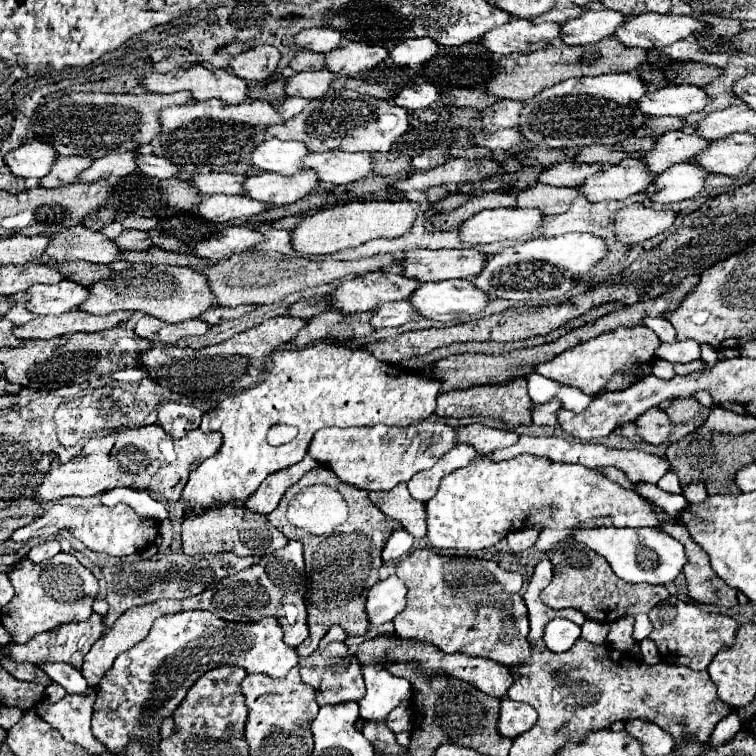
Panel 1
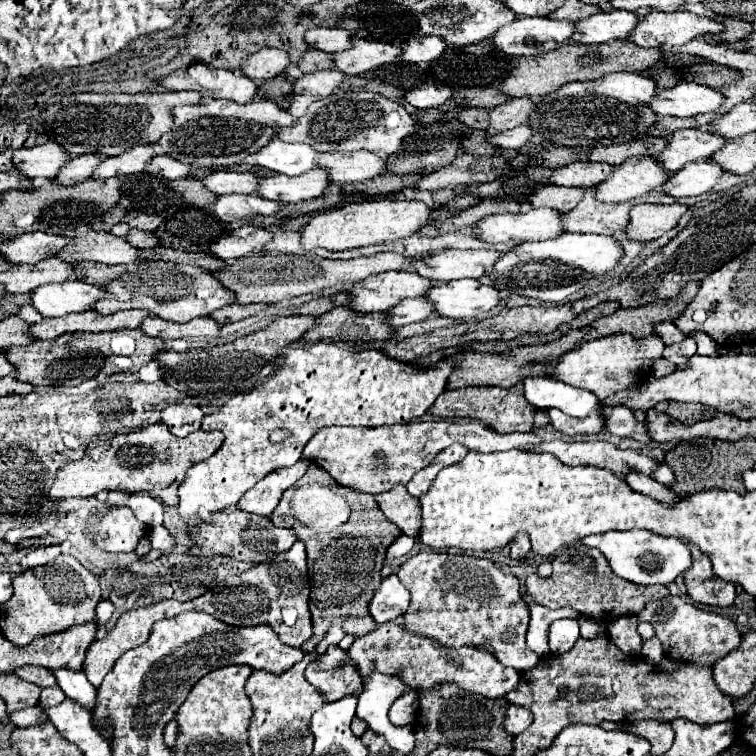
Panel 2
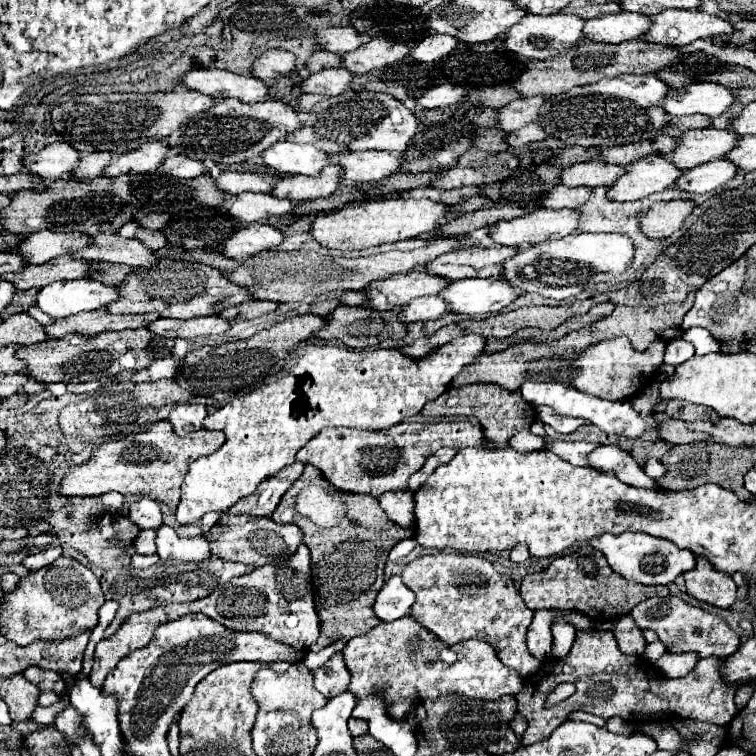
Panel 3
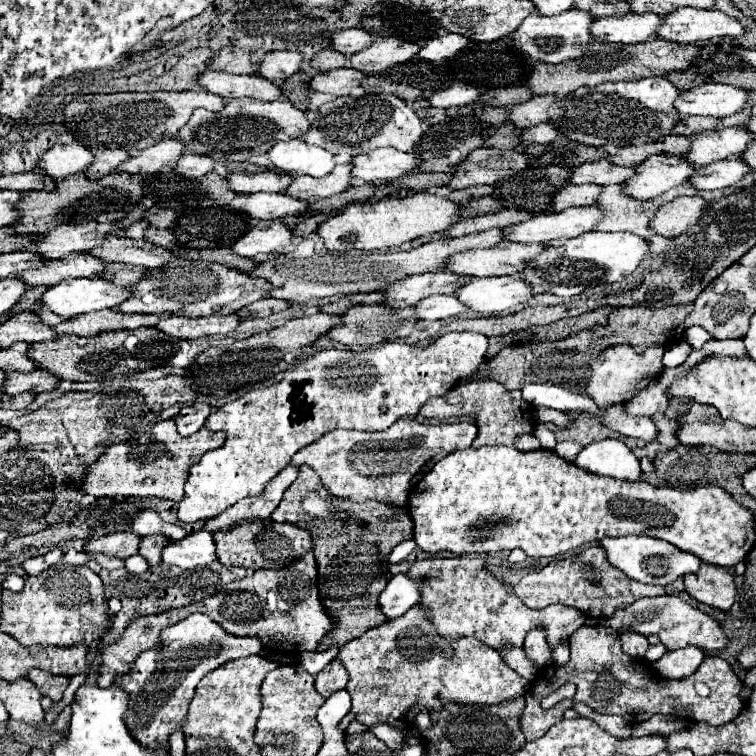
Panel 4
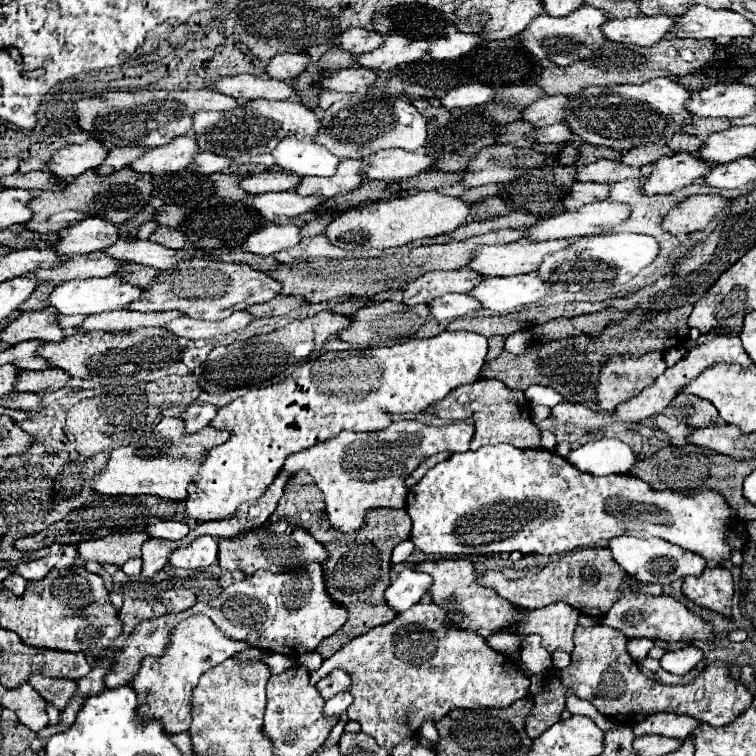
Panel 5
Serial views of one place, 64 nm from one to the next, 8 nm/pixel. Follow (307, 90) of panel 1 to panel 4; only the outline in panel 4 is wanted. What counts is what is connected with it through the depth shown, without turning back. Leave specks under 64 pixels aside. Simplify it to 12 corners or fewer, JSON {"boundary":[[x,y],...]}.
{"boundary":[[354,68],[316,74],[312,90],[346,96],[366,80]]}

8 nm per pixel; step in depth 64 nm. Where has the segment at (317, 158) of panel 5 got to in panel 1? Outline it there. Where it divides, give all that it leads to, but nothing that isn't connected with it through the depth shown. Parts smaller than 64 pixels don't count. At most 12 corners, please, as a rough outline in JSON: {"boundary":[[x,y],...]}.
{"boundary":[[268,138],[252,152],[260,170],[294,176],[308,148]]}

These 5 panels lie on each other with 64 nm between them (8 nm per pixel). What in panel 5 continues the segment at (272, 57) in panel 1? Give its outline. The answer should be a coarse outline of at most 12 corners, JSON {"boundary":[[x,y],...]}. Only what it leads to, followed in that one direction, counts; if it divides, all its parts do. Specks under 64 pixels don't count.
{"boundary":[[276,54],[270,78],[292,82],[308,68],[306,54]]}

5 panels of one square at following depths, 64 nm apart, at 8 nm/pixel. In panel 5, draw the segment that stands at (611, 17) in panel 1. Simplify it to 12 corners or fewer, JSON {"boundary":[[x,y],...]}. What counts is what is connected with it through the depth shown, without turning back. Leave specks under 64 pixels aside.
{"boundary":[[670,16],[612,18],[604,36],[652,46],[676,26]]}

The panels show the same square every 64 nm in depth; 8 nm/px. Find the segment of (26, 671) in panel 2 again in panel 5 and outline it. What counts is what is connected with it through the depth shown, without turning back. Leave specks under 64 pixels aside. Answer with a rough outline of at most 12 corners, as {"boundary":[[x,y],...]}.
{"boundary":[[32,676],[30,684],[60,712],[70,704],[74,680]]}

